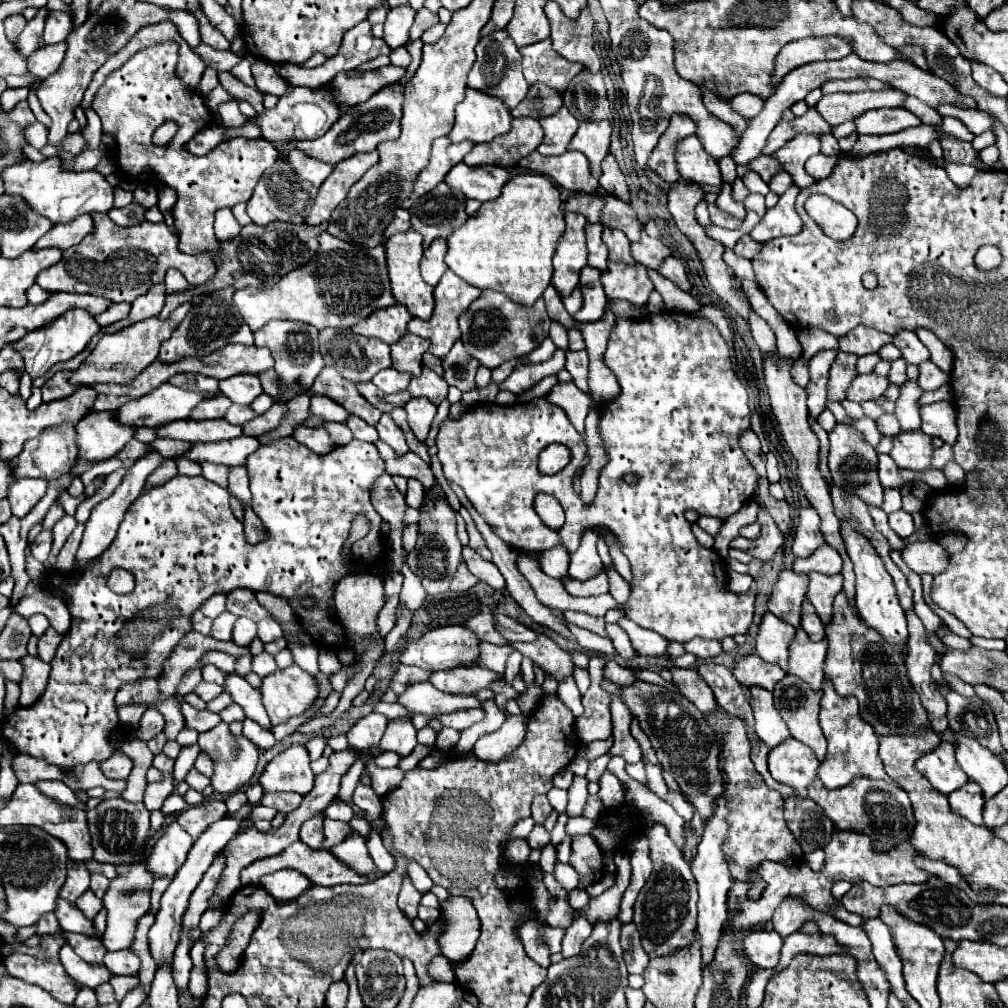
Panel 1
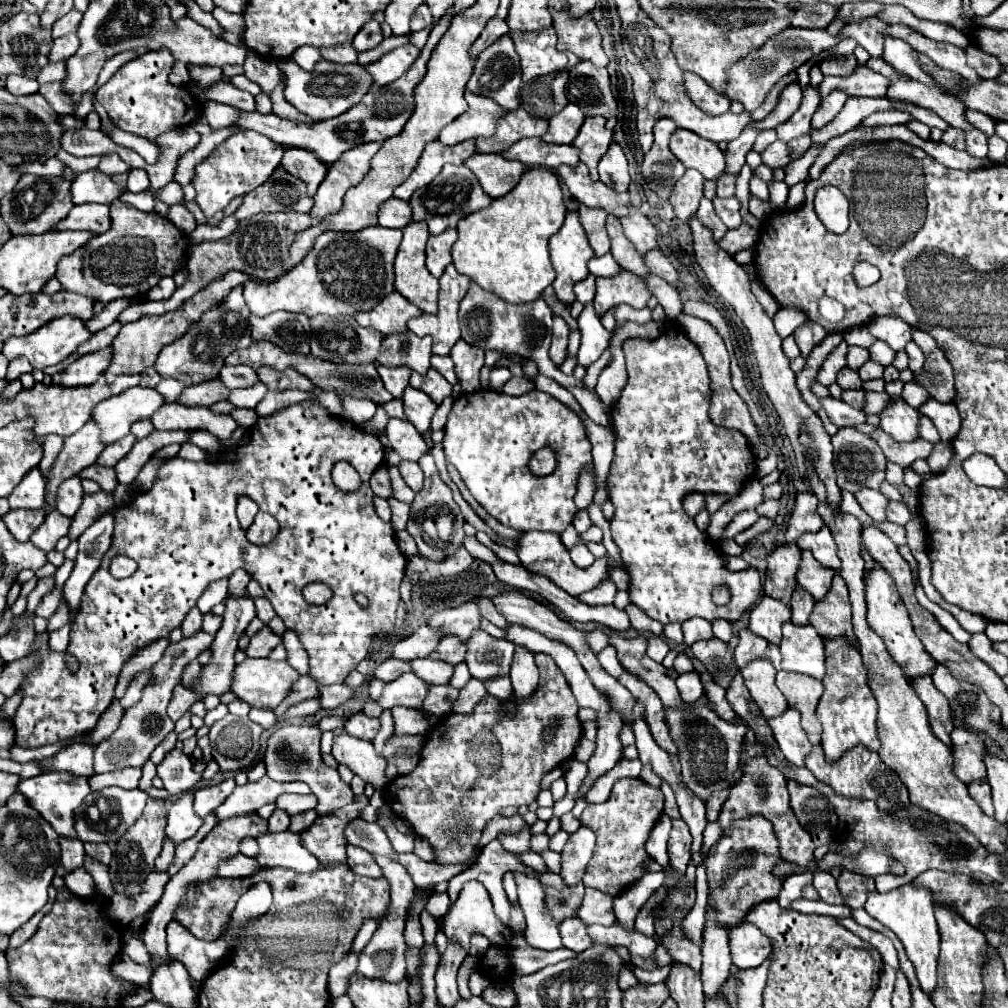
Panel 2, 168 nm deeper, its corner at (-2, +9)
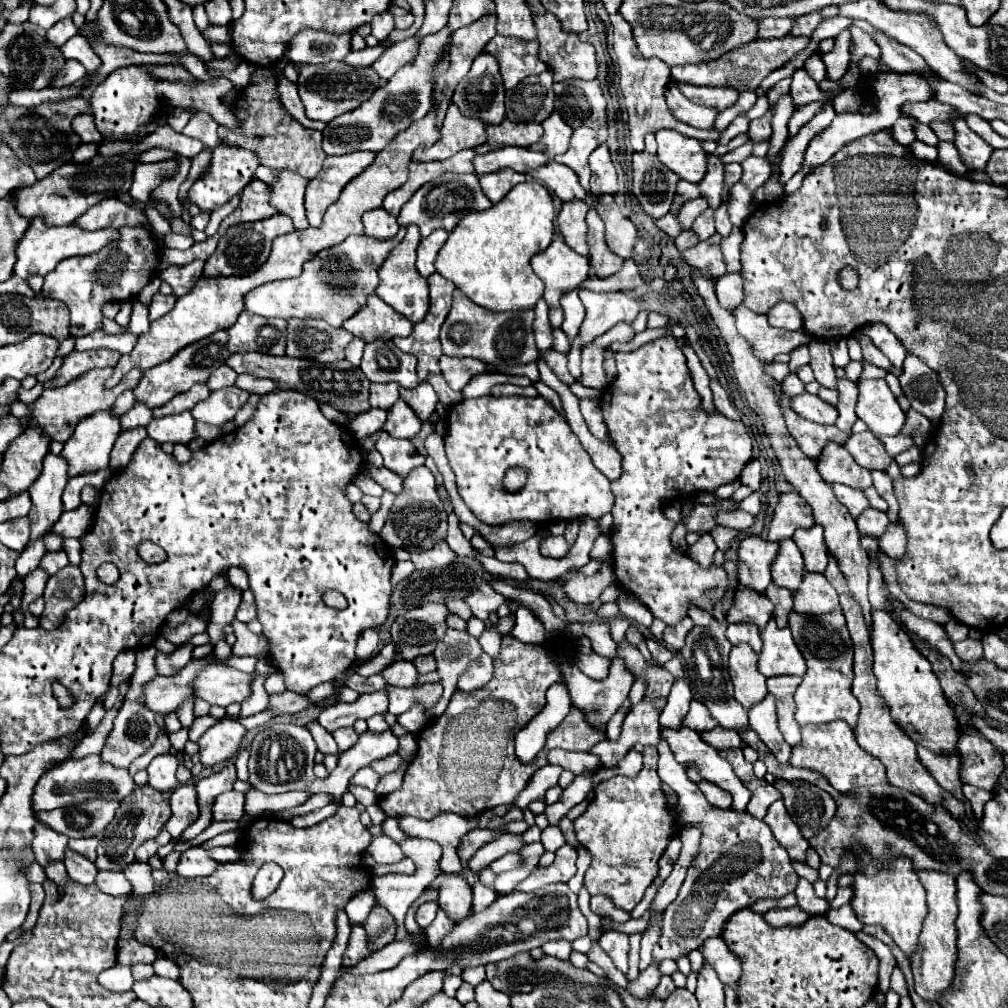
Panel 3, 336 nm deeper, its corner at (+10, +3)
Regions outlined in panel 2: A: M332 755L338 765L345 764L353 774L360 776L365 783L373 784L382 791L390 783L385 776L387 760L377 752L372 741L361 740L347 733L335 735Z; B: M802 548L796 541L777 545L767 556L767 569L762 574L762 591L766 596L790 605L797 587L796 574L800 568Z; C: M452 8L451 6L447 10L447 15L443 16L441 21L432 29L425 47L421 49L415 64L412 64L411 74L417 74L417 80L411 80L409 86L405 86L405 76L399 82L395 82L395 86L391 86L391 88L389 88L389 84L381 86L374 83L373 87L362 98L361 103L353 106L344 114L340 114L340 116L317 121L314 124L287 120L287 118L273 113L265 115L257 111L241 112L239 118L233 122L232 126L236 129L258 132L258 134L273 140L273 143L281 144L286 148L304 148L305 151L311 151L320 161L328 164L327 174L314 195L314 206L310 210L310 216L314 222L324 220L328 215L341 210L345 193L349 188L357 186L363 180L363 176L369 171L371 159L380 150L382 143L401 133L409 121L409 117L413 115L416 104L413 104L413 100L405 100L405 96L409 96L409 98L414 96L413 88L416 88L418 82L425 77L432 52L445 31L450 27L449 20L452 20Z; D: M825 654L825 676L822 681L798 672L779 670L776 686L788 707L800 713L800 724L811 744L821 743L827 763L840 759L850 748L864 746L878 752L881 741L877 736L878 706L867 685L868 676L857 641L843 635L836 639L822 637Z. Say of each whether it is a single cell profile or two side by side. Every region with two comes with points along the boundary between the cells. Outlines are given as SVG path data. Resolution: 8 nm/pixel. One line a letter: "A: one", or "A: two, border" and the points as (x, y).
A: one
B: one
C: two, border (381, 143), (360, 143), (345, 151), (328, 165)
D: two, border (822, 681), (822, 693), (815, 708), (816, 718), (821, 725), (820, 742)

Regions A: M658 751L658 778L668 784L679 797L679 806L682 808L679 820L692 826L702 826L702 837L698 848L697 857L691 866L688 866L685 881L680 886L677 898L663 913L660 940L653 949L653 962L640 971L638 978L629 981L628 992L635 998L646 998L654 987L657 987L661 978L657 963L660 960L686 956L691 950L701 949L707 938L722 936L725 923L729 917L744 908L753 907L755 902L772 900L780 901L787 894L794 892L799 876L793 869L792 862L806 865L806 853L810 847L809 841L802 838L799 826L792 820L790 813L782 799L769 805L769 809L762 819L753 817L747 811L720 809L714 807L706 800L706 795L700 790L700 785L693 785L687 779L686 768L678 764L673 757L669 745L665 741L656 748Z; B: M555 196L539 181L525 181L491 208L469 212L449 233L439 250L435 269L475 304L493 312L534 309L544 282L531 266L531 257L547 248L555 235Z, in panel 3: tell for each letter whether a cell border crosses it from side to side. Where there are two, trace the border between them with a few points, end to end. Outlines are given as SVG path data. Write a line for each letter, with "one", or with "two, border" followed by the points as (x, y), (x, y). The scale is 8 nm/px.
A: two, border (763, 818), (764, 823), (771, 831), (777, 843), (792, 861)
B: one

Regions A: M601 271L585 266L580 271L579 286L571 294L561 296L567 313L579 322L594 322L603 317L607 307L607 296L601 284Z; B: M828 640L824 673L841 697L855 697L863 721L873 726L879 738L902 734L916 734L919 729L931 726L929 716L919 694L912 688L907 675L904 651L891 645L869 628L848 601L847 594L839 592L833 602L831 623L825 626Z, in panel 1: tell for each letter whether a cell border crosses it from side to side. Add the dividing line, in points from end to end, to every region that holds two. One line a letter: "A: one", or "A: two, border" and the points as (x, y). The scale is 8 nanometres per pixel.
A: two, border (578, 287), (581, 293), (581, 307), (573, 315)
B: one

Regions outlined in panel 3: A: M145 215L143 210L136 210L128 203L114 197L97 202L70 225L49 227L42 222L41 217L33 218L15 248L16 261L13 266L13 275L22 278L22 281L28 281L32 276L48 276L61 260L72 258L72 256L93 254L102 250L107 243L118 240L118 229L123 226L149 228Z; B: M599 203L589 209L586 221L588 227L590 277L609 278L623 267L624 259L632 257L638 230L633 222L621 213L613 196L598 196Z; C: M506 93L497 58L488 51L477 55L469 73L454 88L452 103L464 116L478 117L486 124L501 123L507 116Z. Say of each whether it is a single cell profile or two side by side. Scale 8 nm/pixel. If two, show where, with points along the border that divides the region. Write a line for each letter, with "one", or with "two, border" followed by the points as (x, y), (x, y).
A: two, border (73, 225), (88, 230), (111, 226), (117, 229)
B: two, border (593, 209), (603, 223), (606, 245), (620, 257), (624, 258)
C: one

